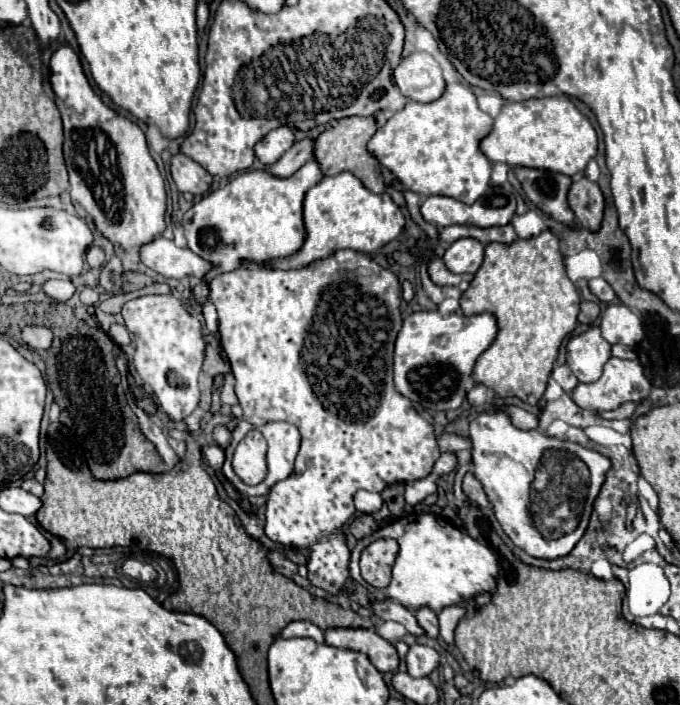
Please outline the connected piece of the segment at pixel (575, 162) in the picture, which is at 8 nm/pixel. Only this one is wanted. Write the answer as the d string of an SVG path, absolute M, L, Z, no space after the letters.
M551 96L551 98L533 98L525 102L507 102L499 116L495 118L493 130L481 140L481 150L491 162L505 162L509 166L527 166L543 168L567 176L575 176L585 170L587 162L597 154L597 132L589 118L569 100L569 96Z

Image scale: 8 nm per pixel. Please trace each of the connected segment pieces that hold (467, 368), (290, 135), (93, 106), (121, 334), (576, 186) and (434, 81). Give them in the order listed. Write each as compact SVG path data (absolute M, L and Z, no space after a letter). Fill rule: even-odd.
M425 310L407 316L395 340L397 392L429 412L457 410L465 400L477 358L491 346L497 332L497 318L489 312L473 316L451 312L443 316L439 310Z
M281 126L271 130L257 146L255 146L255 156L265 164L271 166L275 164L291 146L295 144L295 132L289 126Z
M65 42L59 46L49 62L51 70L51 86L55 96L59 98L59 110L63 116L63 128L65 128L65 142L63 142L63 152L65 152L65 162L69 170L69 192L71 200L79 212L79 216L93 220L97 230L109 238L115 244L121 244L125 250L139 248L145 242L151 242L155 236L159 236L165 230L165 182L159 174L159 168L155 160L149 154L149 146L145 142L143 130L131 122L129 118L121 116L113 108L109 108L101 96L93 90L91 82L87 80L81 60L77 52Z
M111 324L111 328L109 328L109 336L119 344L119 346L125 346L125 344L129 344L131 342L131 338L129 338L129 332L127 332L127 328L123 326L123 324Z
M579 176L571 184L567 200L577 222L589 230L597 230L597 226L601 224L603 208L605 208L599 186L591 182L587 176Z
M413 52L393 72L403 96L415 102L433 102L445 90L439 62L427 52Z

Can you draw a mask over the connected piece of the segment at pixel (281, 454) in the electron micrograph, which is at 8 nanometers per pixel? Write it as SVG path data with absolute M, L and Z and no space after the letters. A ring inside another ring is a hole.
M239 420L239 424L235 426L235 430L233 430L233 442L231 442L231 446L225 450L225 464L223 464L223 474L225 474L225 478L227 478L239 492L249 494L249 496L267 494L269 488L271 488L275 482L287 478L287 476L293 472L293 462L295 462L295 456L297 456L297 452L299 452L299 444L301 444L299 428L293 426L293 424L289 424L289 422L267 422L267 424L259 426L259 432L261 432L261 434L265 436L265 440L267 440L267 476L265 476L265 480L259 482L257 486L245 484L245 482L233 472L233 468L231 468L233 452L235 452L235 448L237 448L237 444L239 444L239 442L245 438L245 434L247 434L247 422L245 422L245 420Z

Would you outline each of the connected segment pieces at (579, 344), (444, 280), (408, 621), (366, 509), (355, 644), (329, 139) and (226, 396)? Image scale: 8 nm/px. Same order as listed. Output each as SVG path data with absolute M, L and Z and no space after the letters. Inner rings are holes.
M591 326L587 332L573 336L567 342L567 364L577 380L591 384L601 378L605 362L611 358L611 344L605 342L601 330Z
M439 258L429 264L429 276L439 286L459 286L461 280L473 280L473 274L455 274L447 270L447 266Z
M385 600L385 602L375 602L373 604L373 610L375 614L381 618L381 620L395 620L395 622L401 622L409 634L413 636L425 636L423 628L417 624L417 618L415 614L405 608L403 604L399 602L393 602L393 600Z
M359 490L355 494L355 506L361 514L373 514L377 510L381 510L383 506L383 498L377 492L367 492L367 490Z
M329 628L325 630L325 642L337 648L357 650L369 656L379 672L397 672L399 656L395 646L381 638L375 630L367 628Z
M349 116L337 120L331 128L321 132L315 142L315 160L321 164L321 170L325 176L335 176L339 172L353 172L361 182L373 190L375 194L381 194L385 190L385 178L381 174L379 160L367 150L369 140L377 132L377 122L373 116Z
M225 380L223 390L221 390L221 402L229 404L229 406L233 406L233 404L239 402L237 396L235 396L235 380Z

